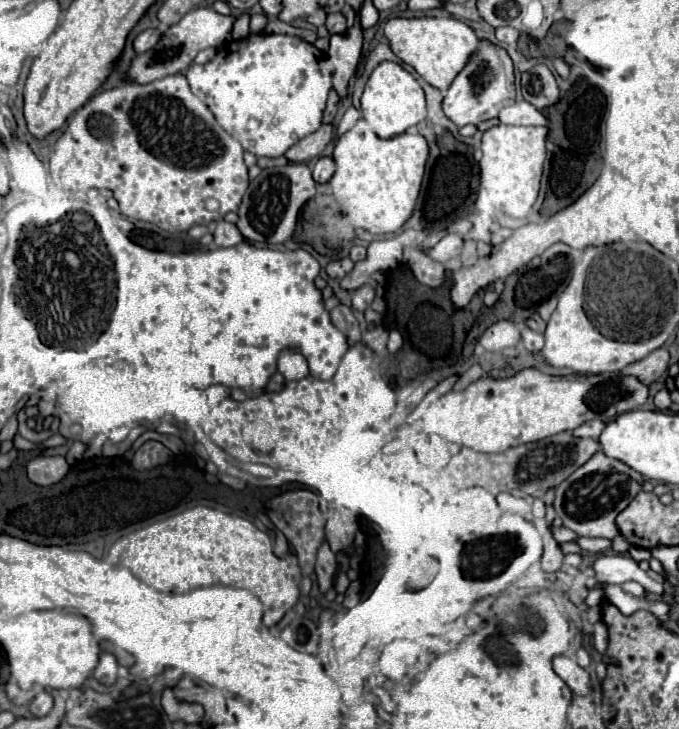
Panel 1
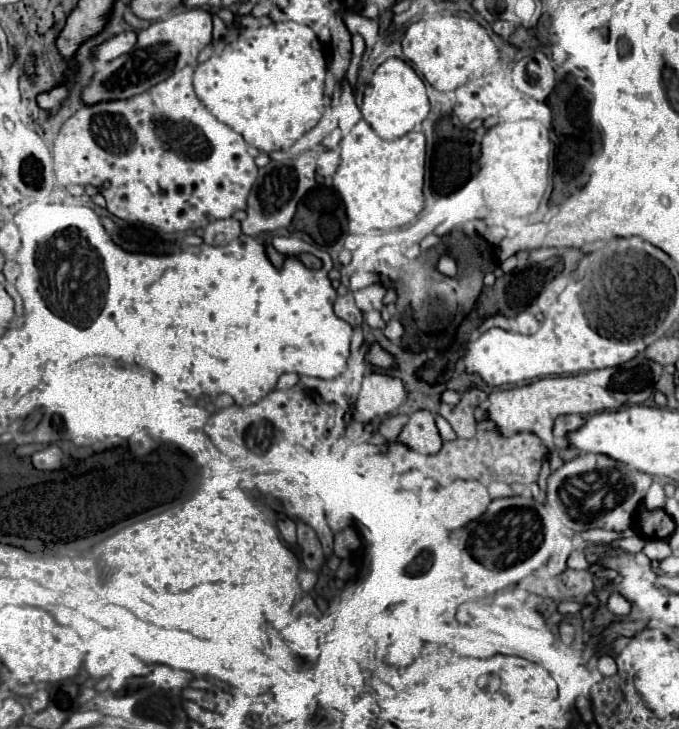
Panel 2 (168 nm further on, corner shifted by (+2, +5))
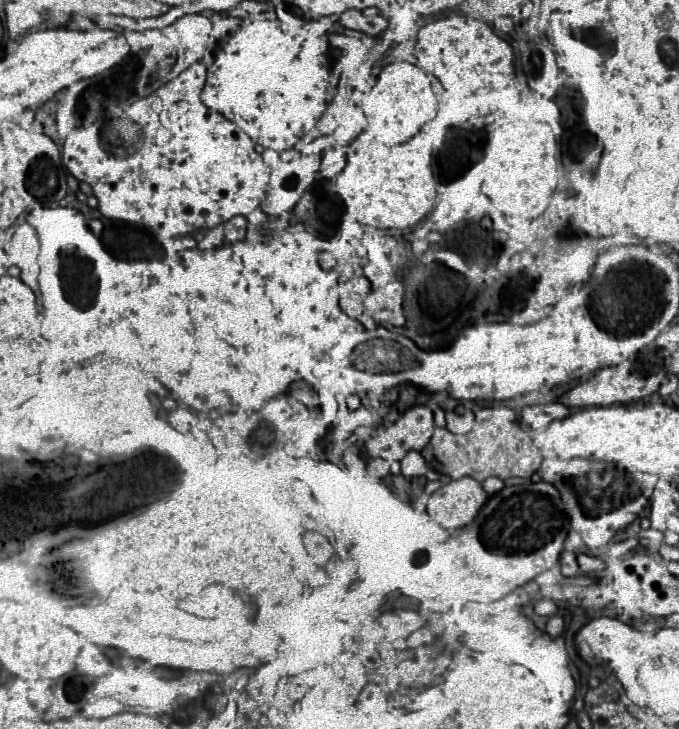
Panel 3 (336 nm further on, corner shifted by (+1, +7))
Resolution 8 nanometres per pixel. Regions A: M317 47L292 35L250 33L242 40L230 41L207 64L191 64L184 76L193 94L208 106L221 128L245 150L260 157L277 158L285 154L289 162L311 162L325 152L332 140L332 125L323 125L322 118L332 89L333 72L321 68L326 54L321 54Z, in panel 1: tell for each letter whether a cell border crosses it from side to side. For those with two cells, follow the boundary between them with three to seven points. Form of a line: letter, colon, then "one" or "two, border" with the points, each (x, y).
A: two, border (322, 125), (299, 139), (284, 153)

